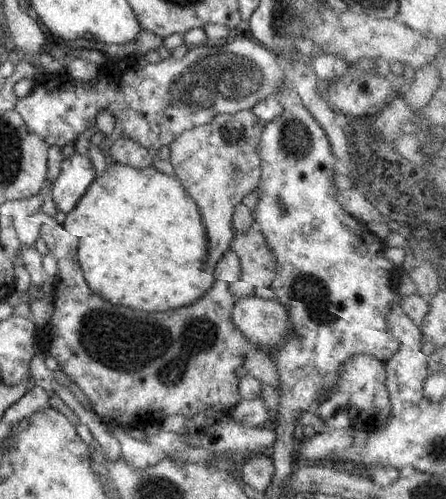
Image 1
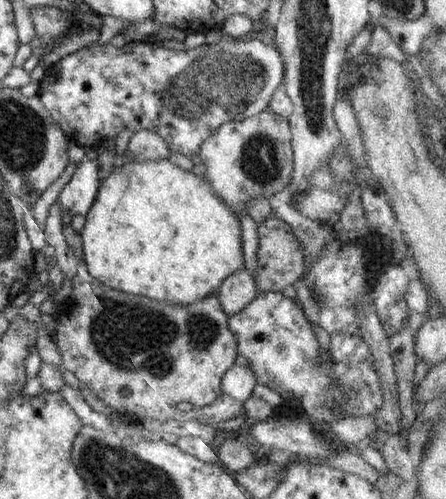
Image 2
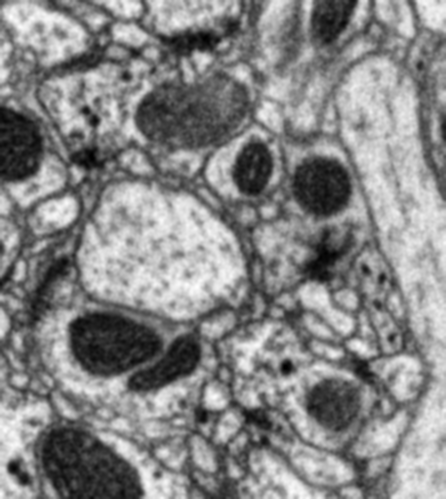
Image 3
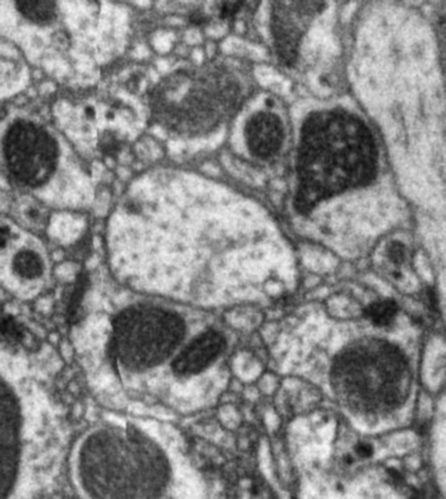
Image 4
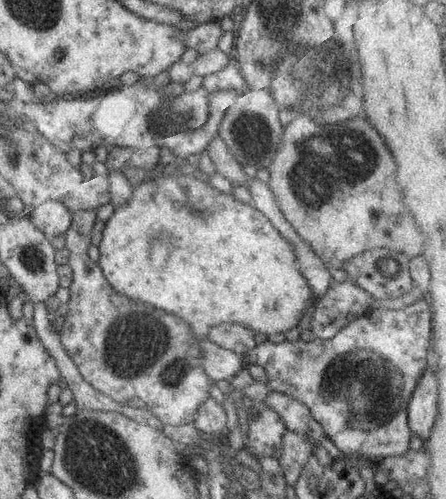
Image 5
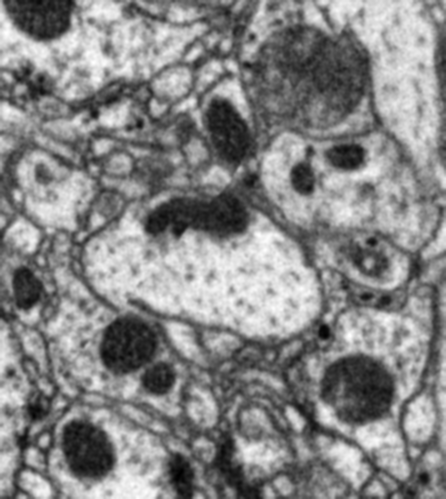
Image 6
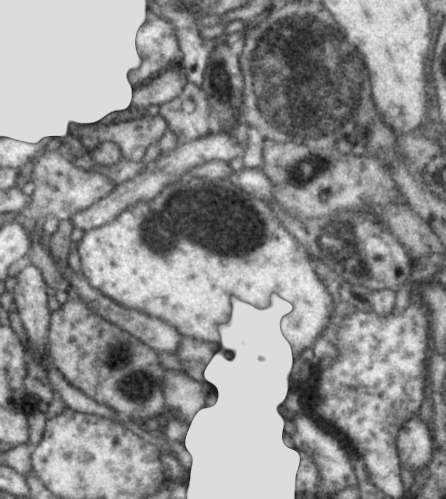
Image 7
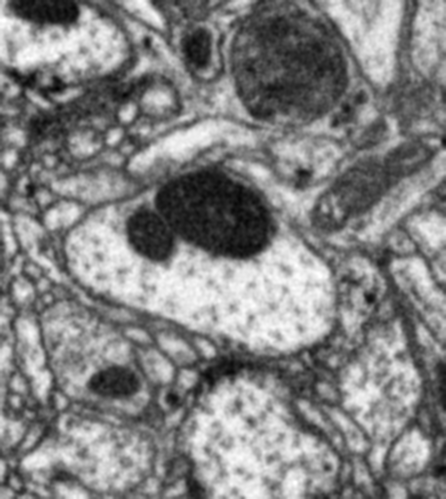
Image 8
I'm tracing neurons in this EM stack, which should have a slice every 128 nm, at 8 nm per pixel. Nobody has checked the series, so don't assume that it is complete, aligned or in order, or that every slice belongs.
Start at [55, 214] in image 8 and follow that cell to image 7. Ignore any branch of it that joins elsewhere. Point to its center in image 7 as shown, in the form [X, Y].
[169, 168]

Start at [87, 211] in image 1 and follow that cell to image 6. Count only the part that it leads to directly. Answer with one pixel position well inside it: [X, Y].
[246, 275]

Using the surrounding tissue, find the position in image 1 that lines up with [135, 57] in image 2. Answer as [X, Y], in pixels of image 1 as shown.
[114, 66]

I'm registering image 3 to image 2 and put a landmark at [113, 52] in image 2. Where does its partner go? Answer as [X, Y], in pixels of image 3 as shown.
[108, 63]

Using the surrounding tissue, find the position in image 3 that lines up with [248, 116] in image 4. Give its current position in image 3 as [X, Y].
[229, 138]

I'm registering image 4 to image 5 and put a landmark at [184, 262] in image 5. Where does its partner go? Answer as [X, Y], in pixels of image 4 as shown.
[187, 254]

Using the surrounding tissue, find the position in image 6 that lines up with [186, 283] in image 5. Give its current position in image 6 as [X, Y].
[182, 281]

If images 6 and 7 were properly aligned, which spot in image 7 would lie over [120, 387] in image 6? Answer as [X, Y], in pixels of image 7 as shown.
[115, 393]

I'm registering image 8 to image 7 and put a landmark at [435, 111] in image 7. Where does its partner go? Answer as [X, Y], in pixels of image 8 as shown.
[419, 92]

